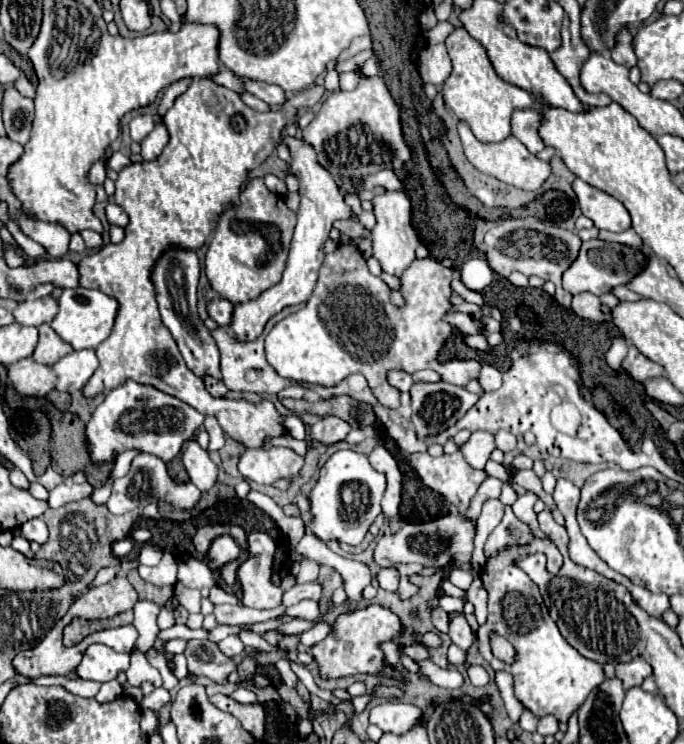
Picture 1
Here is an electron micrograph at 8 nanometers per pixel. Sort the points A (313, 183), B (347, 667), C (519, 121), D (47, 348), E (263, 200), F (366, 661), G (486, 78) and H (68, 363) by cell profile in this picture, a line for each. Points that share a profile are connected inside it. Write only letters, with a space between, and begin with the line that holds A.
A
B F
C
D
E
G
H

